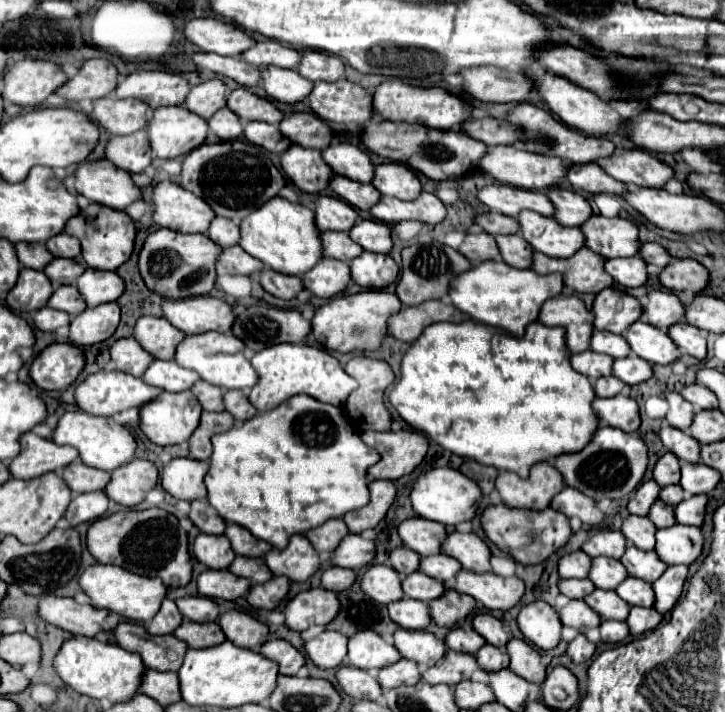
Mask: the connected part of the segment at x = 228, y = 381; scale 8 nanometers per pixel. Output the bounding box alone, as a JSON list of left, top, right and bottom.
[175,332,257,392]

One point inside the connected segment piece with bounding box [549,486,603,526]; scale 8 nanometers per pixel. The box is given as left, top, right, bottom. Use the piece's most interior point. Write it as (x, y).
(571, 503)

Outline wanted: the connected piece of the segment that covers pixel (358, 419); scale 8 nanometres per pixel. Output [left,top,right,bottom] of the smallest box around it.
[343,356,395,430]

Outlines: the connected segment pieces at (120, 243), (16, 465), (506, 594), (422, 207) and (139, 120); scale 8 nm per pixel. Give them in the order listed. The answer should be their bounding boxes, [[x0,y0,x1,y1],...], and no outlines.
[[65,204,137,270],[9,432,79,480],[455,568,525,610],[369,192,445,224],[91,96,151,134]]

